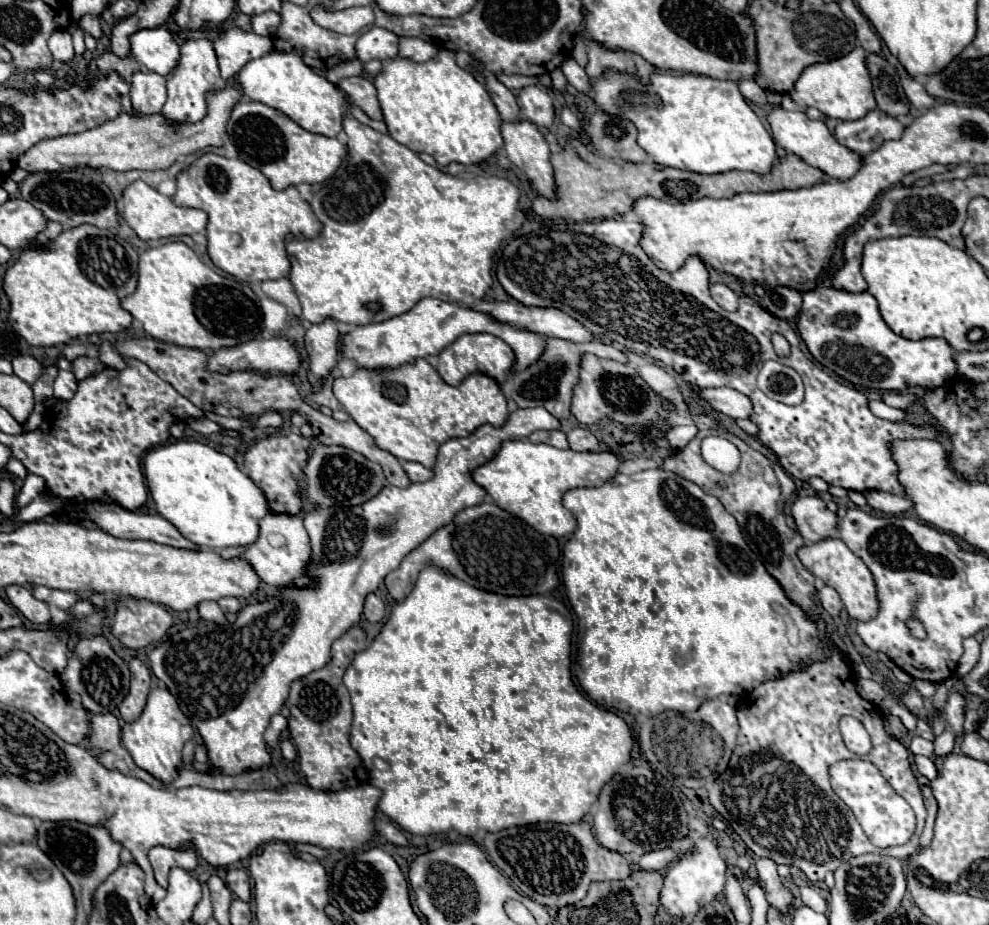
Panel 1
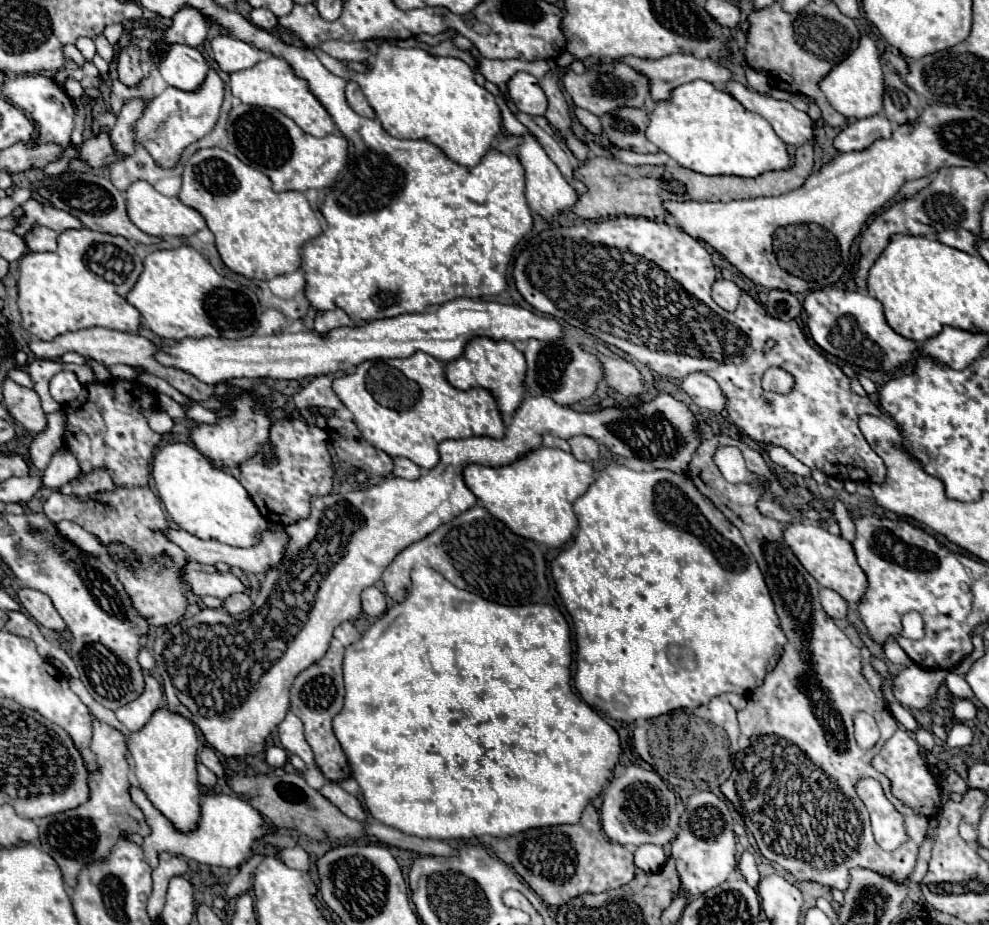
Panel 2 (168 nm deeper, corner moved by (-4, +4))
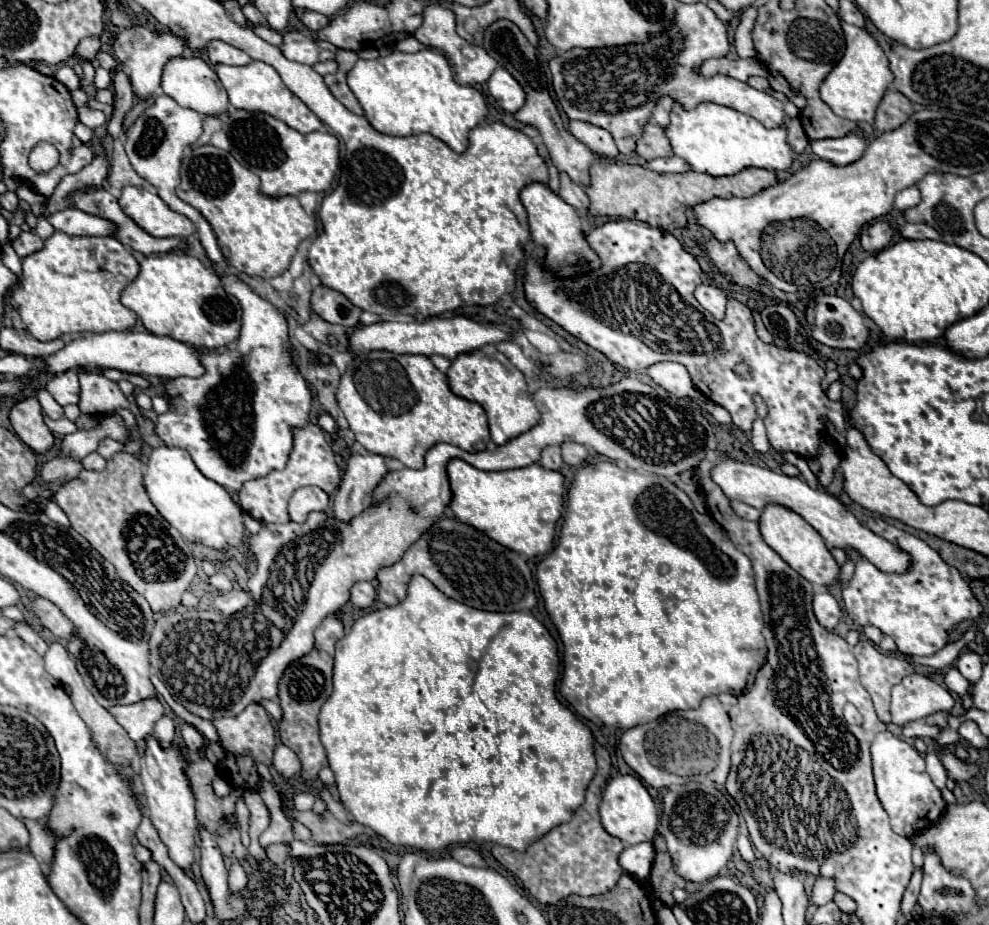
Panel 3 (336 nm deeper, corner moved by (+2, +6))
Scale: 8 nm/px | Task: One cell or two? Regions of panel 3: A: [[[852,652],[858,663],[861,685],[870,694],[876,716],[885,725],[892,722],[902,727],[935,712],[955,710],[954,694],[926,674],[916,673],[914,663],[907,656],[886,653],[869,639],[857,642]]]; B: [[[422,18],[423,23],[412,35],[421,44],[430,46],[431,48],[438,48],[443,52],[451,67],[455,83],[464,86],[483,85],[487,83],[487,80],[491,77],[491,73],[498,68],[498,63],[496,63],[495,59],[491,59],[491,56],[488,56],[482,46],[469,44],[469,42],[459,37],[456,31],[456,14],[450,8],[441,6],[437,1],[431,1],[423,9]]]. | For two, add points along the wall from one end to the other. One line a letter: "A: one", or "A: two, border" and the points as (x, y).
A: two, border (915, 673), (905, 675), (891, 689), (891, 699), (889, 701), (891, 721)
B: one

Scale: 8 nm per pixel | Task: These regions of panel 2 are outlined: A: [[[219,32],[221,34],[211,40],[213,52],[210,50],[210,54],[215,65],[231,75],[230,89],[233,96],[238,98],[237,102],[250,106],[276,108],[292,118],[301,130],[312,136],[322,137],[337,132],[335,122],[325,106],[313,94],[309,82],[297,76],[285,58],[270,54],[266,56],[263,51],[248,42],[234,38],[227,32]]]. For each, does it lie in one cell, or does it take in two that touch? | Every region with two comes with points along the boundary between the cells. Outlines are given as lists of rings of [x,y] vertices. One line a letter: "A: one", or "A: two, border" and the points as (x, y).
A: two, border (265, 55), (250, 67), (233, 71), (230, 74)

